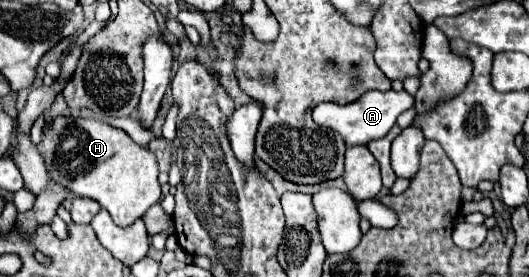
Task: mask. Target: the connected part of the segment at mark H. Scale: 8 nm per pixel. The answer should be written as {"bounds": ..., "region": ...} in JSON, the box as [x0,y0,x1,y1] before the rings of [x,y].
{"bounds":[41,118,161,228],"region":[[[55,118],[41,138],[41,154],[49,176],[75,196],[97,200],[121,228],[139,220],[161,198],[155,154],[135,144],[129,134],[95,118]]]}

